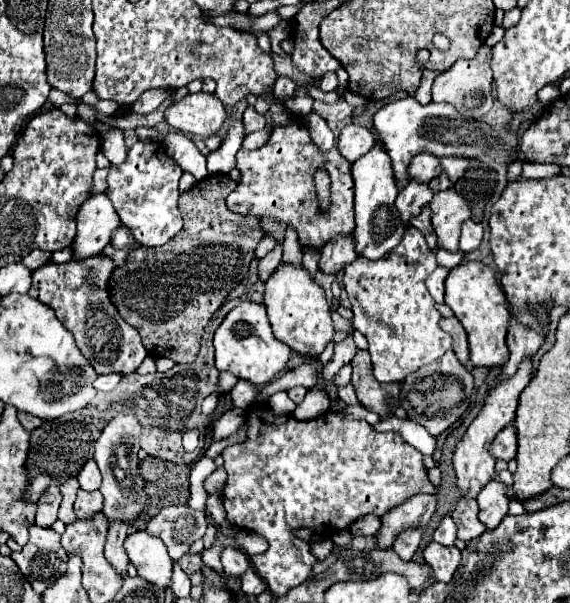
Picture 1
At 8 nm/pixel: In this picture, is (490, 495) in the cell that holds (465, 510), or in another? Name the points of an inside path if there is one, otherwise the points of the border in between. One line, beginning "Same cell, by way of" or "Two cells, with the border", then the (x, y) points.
Two cells, with the border (477, 499), (479, 505), (478, 517), (479, 520), (486, 526), (487, 530)

